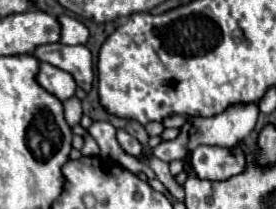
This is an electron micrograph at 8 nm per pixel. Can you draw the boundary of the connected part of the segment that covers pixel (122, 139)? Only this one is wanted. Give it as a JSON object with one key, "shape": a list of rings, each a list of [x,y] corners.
{"shape":[[[117,130],[117,140],[119,140],[121,148],[131,156],[139,156],[143,152],[143,146],[139,144],[139,140],[133,138],[131,134],[127,134],[125,130]]]}

